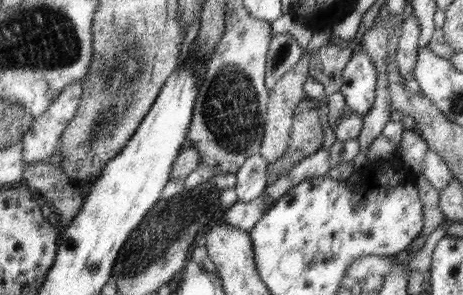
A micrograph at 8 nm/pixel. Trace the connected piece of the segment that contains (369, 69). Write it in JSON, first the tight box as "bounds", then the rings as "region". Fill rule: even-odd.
{"bounds":[339,47,377,116],"region":[[[358,47],[344,67],[339,92],[350,110],[364,116],[373,108],[374,94],[377,94],[374,86],[377,86],[377,67],[368,53]]]}

